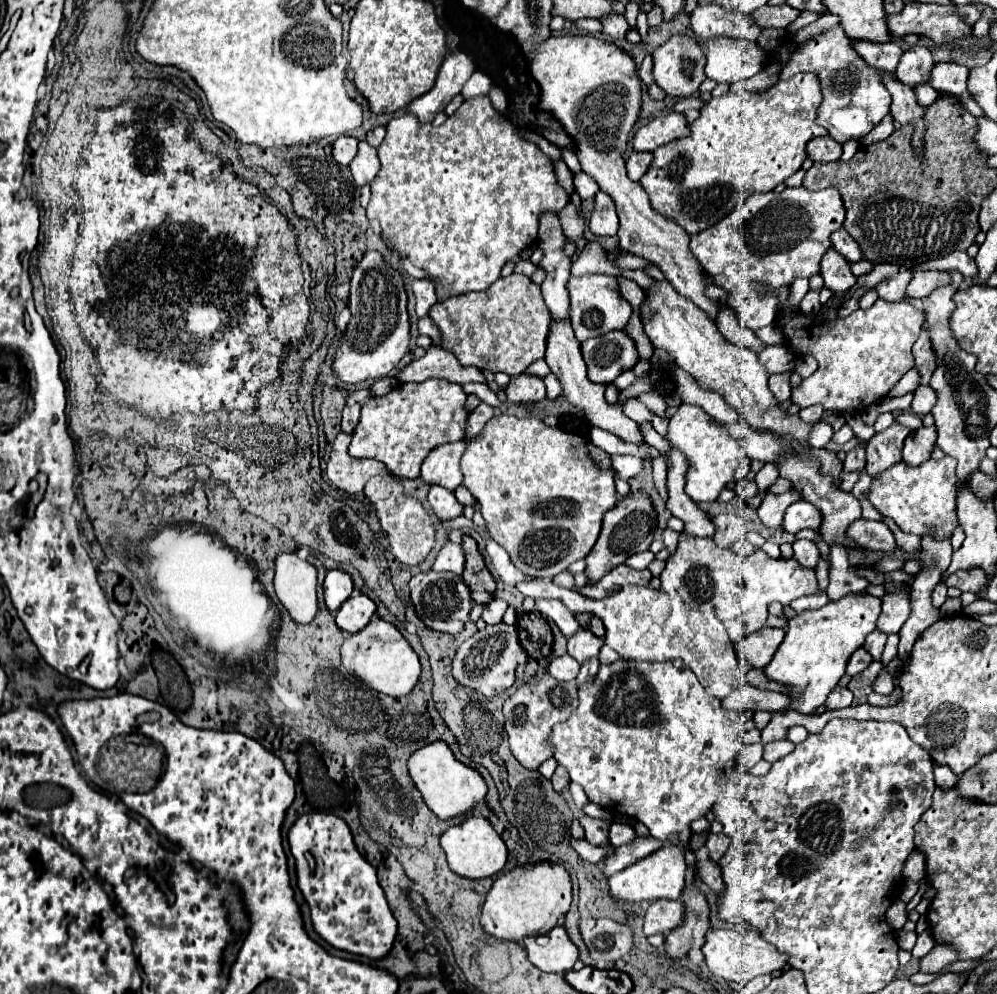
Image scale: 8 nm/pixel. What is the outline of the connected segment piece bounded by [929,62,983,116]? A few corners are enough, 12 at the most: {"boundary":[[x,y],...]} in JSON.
{"boundary":[[937,62],[929,84],[937,92],[961,98],[975,116],[981,108],[967,90],[969,70],[955,62]]}

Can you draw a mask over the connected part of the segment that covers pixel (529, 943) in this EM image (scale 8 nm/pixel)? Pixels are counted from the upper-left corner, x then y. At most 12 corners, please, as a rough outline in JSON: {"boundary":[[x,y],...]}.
{"boundary":[[563,926],[549,932],[547,946],[525,938],[529,960],[543,972],[565,974],[579,948]]}

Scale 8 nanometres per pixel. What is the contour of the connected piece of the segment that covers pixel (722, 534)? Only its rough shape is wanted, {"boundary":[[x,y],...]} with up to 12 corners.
{"boundary":[[739,514],[713,518],[719,548],[745,538],[745,520]]}

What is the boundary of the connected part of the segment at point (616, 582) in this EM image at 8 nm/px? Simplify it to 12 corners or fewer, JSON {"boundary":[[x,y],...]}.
{"boundary":[[623,564],[597,584],[579,588],[589,598],[605,598],[625,586],[647,586],[649,570]]}

